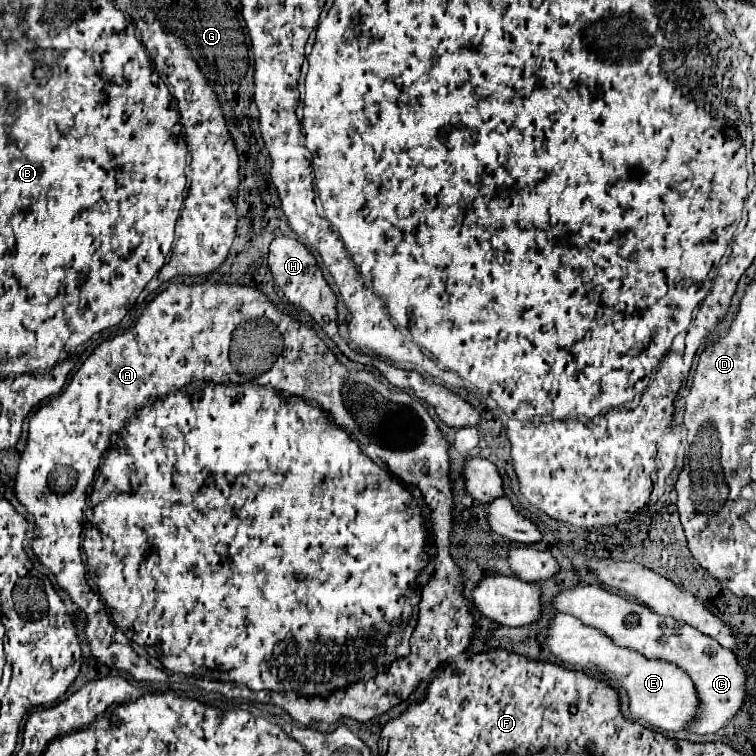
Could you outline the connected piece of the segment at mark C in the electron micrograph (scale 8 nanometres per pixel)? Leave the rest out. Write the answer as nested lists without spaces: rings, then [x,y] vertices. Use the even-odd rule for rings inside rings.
[[[577,586],[573,590],[563,590],[555,600],[555,610],[571,614],[583,624],[607,632],[615,640],[615,644],[635,648],[647,658],[661,658],[685,668],[685,672],[695,682],[697,694],[701,698],[701,712],[695,718],[691,732],[713,734],[725,728],[739,714],[745,702],[747,688],[745,670],[739,666],[737,656],[731,650],[715,644],[715,640],[703,636],[699,630],[675,618],[659,616],[649,608],[643,608],[643,604],[629,602],[623,596],[613,594],[601,586]]]

